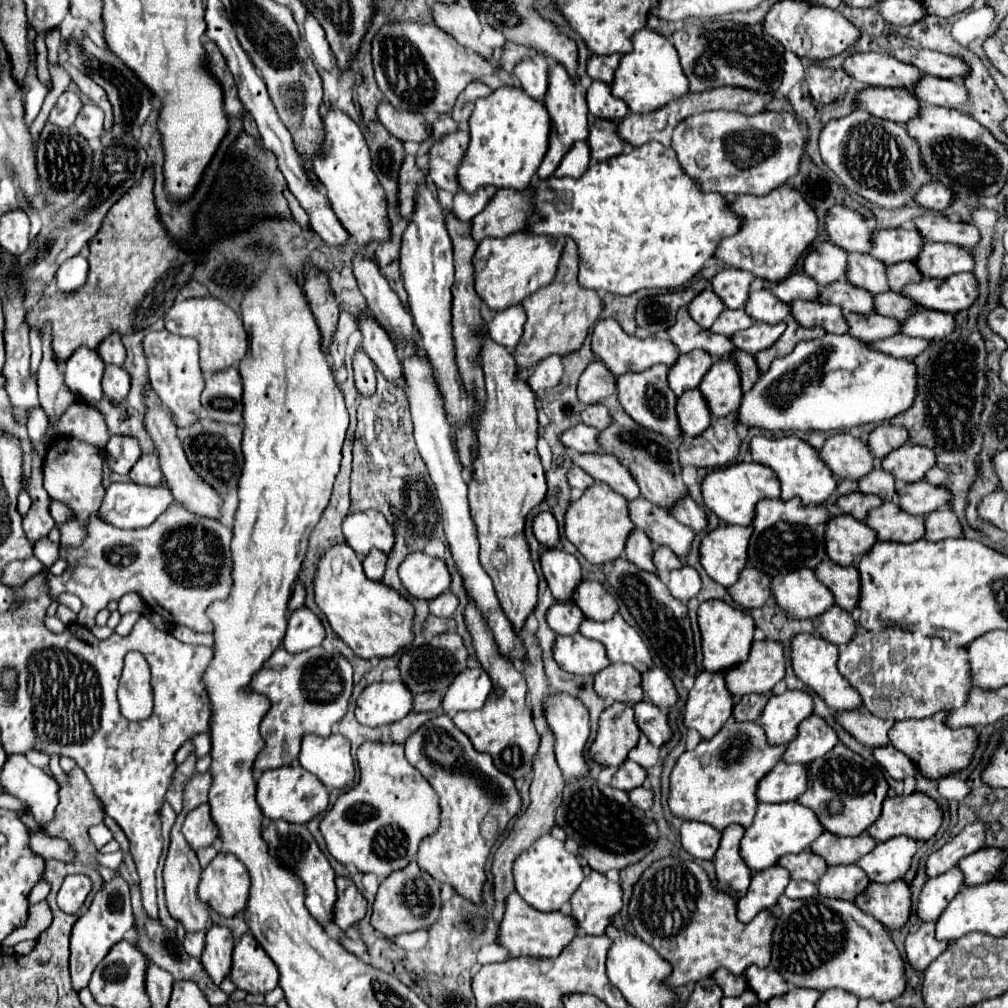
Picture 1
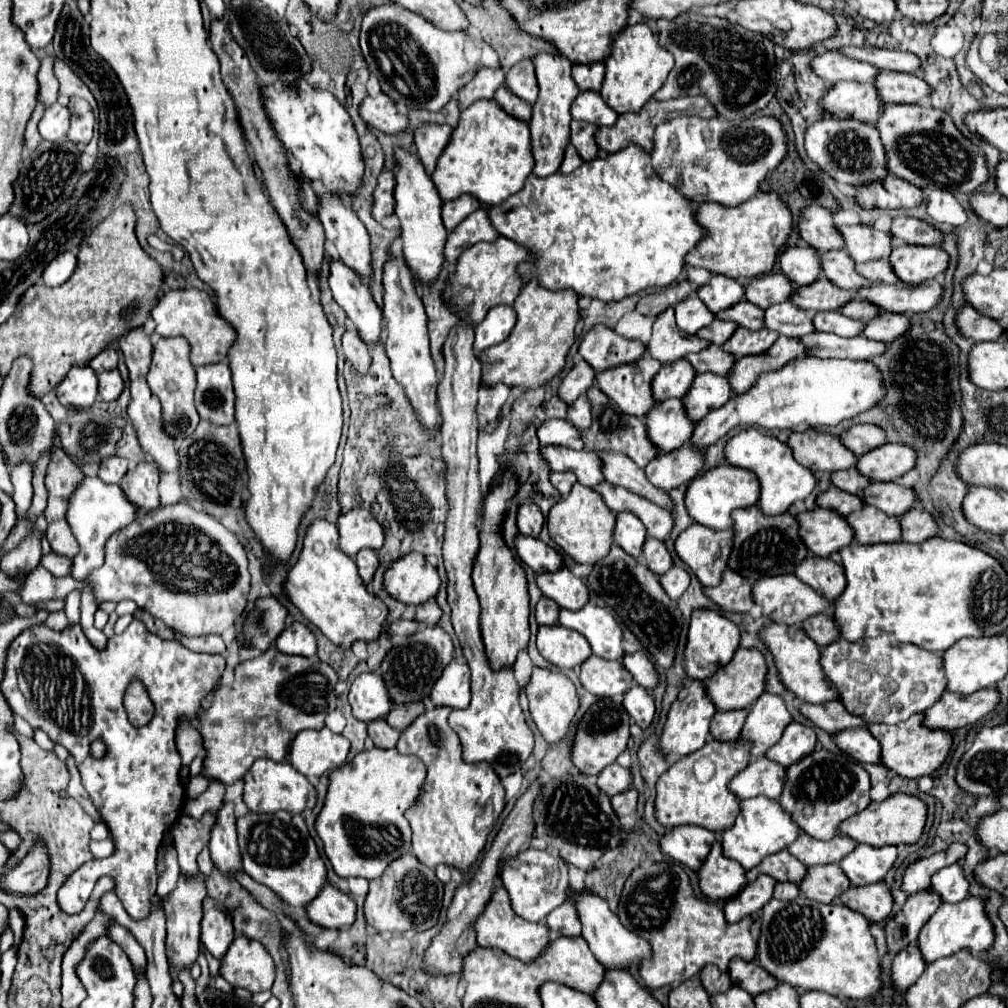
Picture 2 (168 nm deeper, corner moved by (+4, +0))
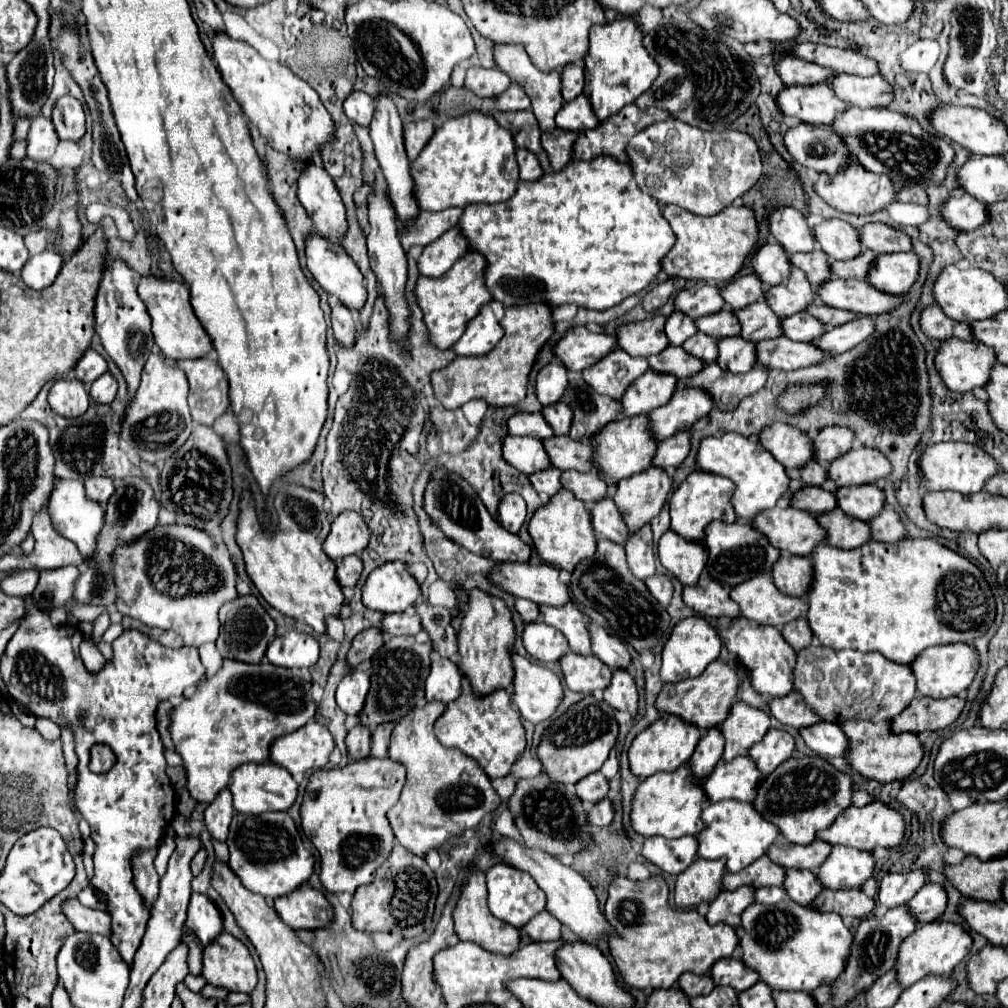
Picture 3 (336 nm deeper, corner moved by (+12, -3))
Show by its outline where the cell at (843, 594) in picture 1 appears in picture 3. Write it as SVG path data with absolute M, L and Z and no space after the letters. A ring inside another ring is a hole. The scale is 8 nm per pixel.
M781 552L779 560L773 564L771 576L777 590L789 596L805 596L811 584L811 558L793 556L789 552Z

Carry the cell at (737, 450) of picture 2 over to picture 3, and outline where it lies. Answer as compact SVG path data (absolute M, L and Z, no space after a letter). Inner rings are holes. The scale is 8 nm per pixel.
M729 432L715 438L703 438L695 462L703 472L727 476L729 480L733 480L733 510L737 514L737 522L747 524L757 512L773 508L789 486L789 476L785 474L785 468L767 450L763 450L763 446L759 446L755 438L745 438L741 434Z

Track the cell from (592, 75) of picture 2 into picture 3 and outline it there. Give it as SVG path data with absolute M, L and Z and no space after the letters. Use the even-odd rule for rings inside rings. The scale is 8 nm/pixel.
M569 64L561 68L561 96L565 102L577 98L583 92L585 76L583 76L583 64Z

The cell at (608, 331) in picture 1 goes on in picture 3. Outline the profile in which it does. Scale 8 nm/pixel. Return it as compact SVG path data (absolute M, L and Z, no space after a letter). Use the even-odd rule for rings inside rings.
M585 326L567 330L553 346L555 358L559 358L567 370L581 372L617 346L617 340L605 332L591 332Z

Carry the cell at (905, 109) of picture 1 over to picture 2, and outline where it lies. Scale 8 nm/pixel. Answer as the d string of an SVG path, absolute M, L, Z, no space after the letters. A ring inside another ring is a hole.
M835 83L829 93L821 99L821 107L827 115L837 115L841 119L859 119L865 123L875 123L881 115L881 97L873 83Z

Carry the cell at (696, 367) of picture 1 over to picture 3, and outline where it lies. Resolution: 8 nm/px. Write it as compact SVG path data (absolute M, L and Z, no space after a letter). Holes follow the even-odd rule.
M647 370L625 390L621 396L621 406L623 406L623 416L637 416L637 414L647 414L655 410L657 406L663 406L669 402L673 390L677 386L677 378L671 374L653 374L653 370Z

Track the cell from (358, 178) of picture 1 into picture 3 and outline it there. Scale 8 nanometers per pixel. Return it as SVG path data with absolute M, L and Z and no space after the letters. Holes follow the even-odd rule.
M229 34L213 36L213 60L249 122L257 126L261 136L265 136L275 150L305 162L333 138L335 130L331 116L321 104L317 92L281 62L261 58L253 46L233 40Z

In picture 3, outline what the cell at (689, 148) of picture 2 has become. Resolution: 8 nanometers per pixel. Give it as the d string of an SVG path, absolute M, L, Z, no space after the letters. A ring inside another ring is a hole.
M675 118L647 126L625 146L637 186L661 204L677 204L699 216L713 216L743 196L761 176L755 140L737 130L703 132Z

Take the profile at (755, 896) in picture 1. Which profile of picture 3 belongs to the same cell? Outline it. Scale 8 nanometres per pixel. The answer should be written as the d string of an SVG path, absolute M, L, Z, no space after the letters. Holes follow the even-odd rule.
M741 886L737 890L723 890L711 904L707 912L709 924L723 922L729 914L741 914L749 904L755 900L755 888L753 886Z

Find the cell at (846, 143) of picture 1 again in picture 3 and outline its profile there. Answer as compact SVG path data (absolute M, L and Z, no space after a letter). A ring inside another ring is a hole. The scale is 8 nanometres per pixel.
M801 122L787 130L785 148L795 162L831 176L837 174L837 170L841 170L839 164L849 158L847 146L831 126L809 126Z

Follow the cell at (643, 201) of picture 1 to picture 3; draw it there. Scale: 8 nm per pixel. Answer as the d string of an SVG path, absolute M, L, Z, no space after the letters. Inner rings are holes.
M593 158L589 162L571 160L569 166L565 166L559 172L543 174L535 182L519 182L517 192L511 200L507 200L507 206L505 206L505 202L499 202L499 204L485 204L485 202L469 204L469 206L465 206L465 210L459 218L459 228L469 242L469 248L479 252L485 258L485 262L487 262L487 266L485 266L485 286L487 286L491 298L501 302L505 308L525 306L525 304L535 304L535 302L545 302L547 306L555 308L555 306L571 302L571 304L577 304L581 308L607 310L611 306L617 306L627 296L637 294L643 288L647 288L651 284L651 280L655 280L657 272L661 270L661 258L667 254L667 250L671 250L671 246L675 242L671 226L661 214L661 206L653 198L649 198L649 194L643 194L637 188L637 184L633 180L633 174L629 170L629 164L621 164L615 158Z

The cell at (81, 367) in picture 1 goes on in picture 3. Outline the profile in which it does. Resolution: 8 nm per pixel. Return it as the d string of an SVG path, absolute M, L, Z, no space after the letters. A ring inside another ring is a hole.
M75 378L59 380L49 392L49 404L55 414L63 418L77 418L89 408L89 394L85 384Z

